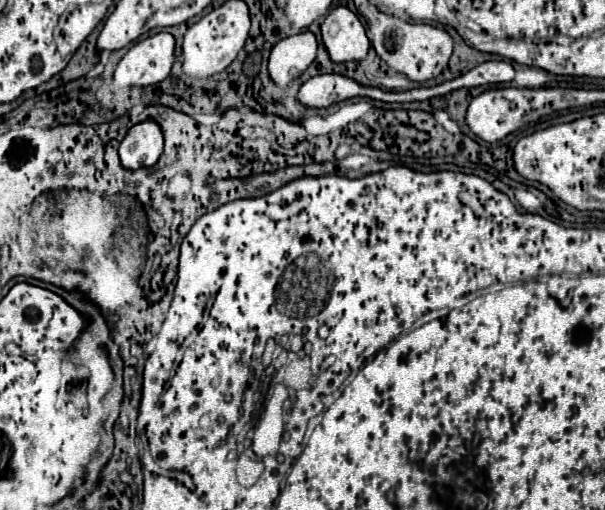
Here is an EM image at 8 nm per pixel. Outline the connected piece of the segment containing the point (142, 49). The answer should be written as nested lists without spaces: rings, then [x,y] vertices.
[[[158,32],[146,40],[136,42],[114,72],[114,88],[148,86],[162,82],[174,62],[174,36],[170,32]]]

